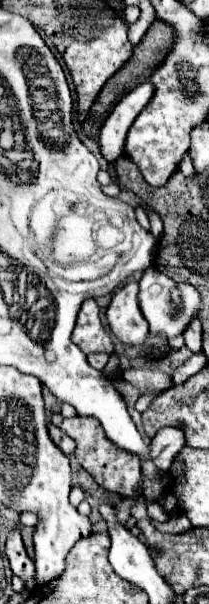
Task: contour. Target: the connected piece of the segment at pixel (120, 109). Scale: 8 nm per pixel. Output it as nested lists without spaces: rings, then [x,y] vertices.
[[[142,83],[134,91],[130,91],[120,103],[112,109],[108,119],[104,121],[100,129],[100,153],[108,163],[114,163],[116,157],[124,153],[126,133],[138,113],[146,107],[146,103],[152,99],[152,83]]]

